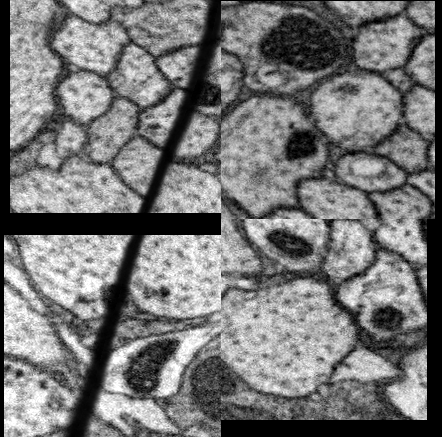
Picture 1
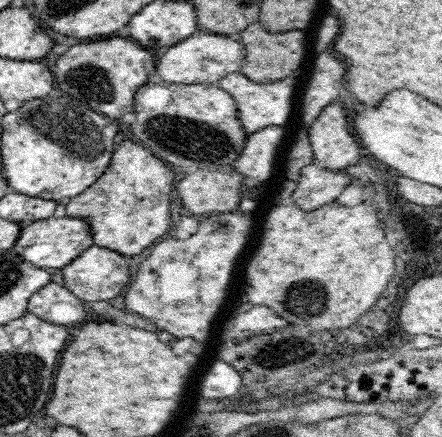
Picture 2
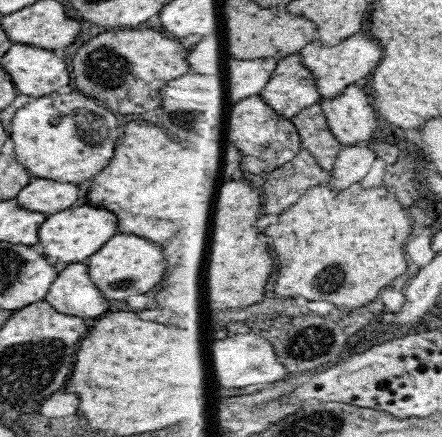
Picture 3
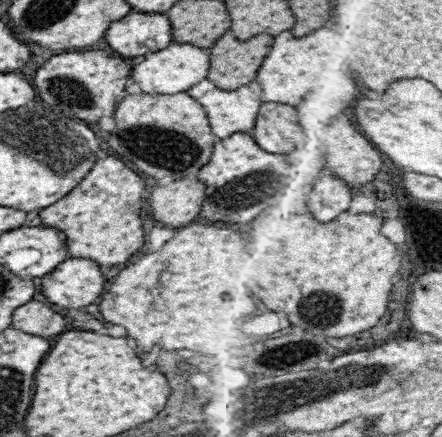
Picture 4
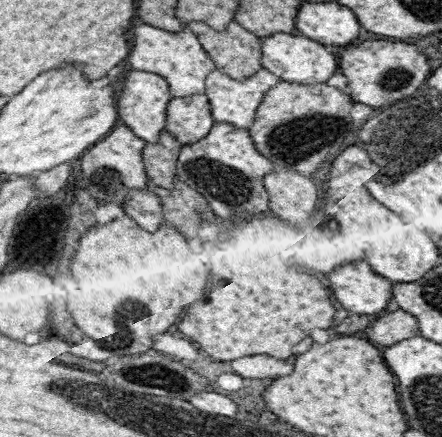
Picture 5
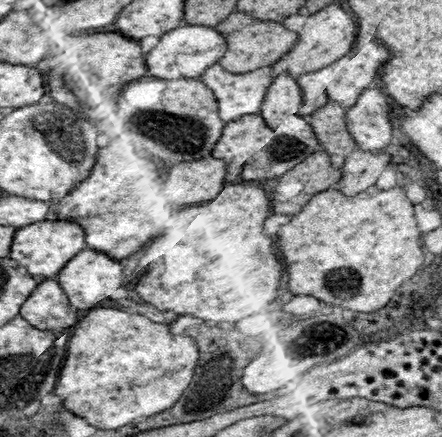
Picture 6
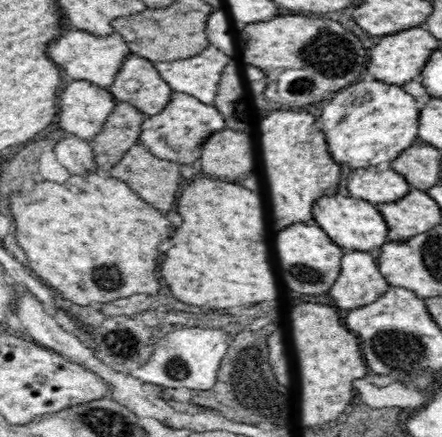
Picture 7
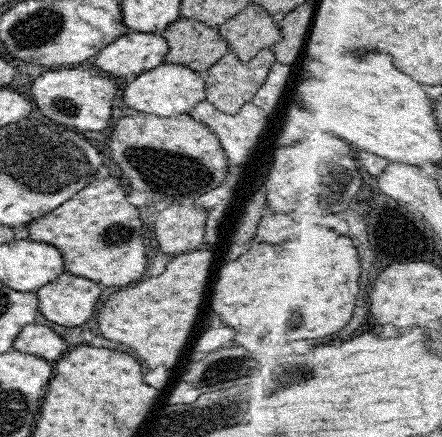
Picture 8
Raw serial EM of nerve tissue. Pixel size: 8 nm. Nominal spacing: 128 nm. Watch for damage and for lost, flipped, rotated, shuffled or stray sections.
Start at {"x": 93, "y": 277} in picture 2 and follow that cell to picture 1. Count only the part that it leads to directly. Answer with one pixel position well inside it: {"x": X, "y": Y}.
{"x": 282, "y": 225}

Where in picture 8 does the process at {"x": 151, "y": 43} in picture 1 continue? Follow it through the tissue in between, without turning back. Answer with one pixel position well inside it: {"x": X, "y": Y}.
{"x": 232, "y": 81}

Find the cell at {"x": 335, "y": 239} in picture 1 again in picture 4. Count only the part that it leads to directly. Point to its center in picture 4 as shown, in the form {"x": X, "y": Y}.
{"x": 37, "y": 318}

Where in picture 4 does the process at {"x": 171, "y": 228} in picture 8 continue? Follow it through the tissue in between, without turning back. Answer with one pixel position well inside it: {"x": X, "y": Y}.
{"x": 174, "y": 205}

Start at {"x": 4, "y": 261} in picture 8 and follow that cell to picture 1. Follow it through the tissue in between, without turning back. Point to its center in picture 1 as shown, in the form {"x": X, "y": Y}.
{"x": 345, "y": 211}

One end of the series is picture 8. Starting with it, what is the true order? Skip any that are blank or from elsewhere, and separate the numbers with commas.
8, 5, 4, 2, 6, 3, 7, 1

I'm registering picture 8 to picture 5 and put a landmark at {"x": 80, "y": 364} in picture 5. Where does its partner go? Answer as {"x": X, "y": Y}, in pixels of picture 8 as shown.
{"x": 327, "y": 341}

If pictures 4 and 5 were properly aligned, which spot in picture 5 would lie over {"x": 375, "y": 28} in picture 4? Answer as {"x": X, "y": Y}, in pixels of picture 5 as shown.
{"x": 83, "y": 28}

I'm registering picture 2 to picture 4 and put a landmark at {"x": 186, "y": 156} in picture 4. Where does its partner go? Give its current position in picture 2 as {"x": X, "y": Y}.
{"x": 201, "y": 153}

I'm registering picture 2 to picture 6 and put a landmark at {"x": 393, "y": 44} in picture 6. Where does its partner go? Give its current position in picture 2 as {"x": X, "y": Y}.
{"x": 368, "y": 52}

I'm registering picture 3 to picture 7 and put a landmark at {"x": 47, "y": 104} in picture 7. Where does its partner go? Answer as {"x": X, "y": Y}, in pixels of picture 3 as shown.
{"x": 391, "y": 98}

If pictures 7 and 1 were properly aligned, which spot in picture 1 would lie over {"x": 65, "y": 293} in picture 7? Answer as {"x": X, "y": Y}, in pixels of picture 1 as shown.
{"x": 79, "y": 317}

